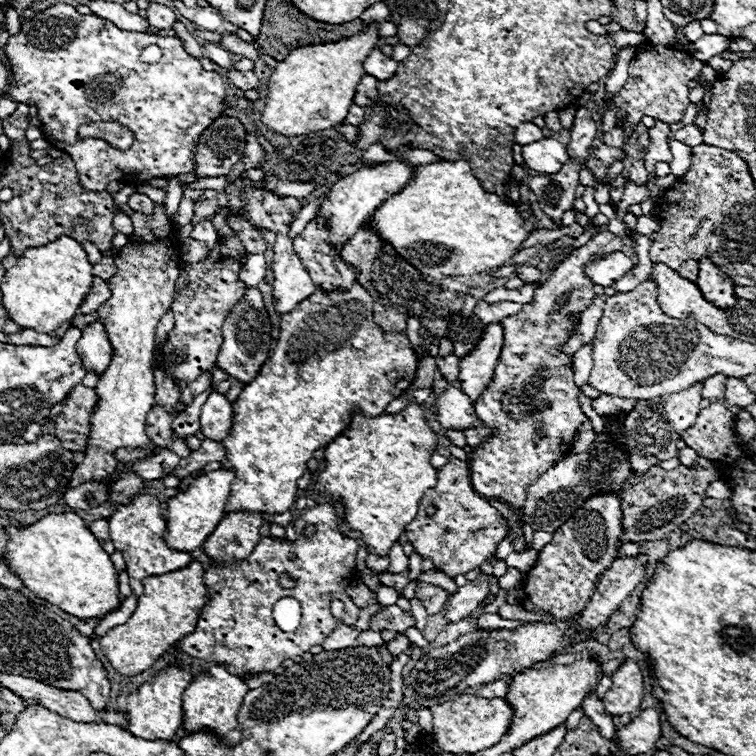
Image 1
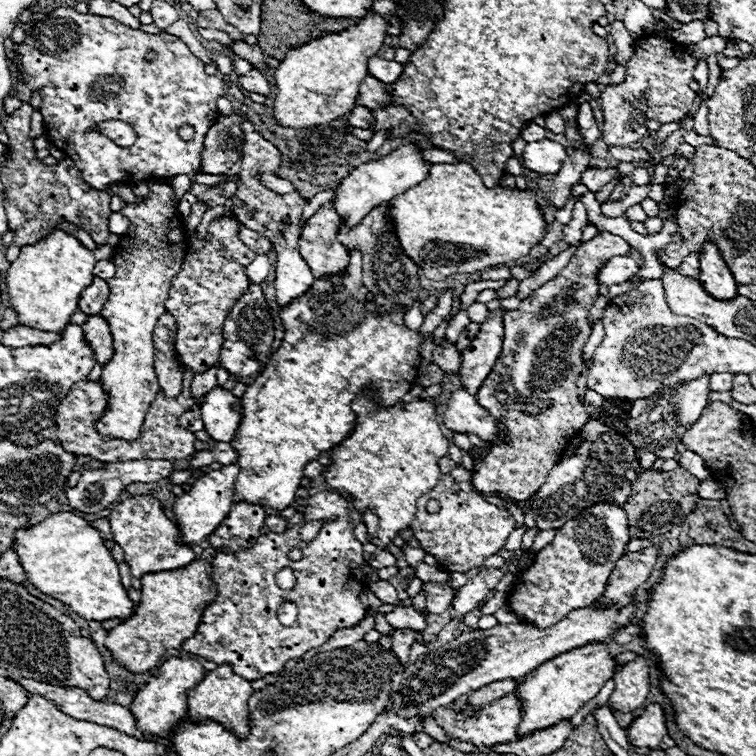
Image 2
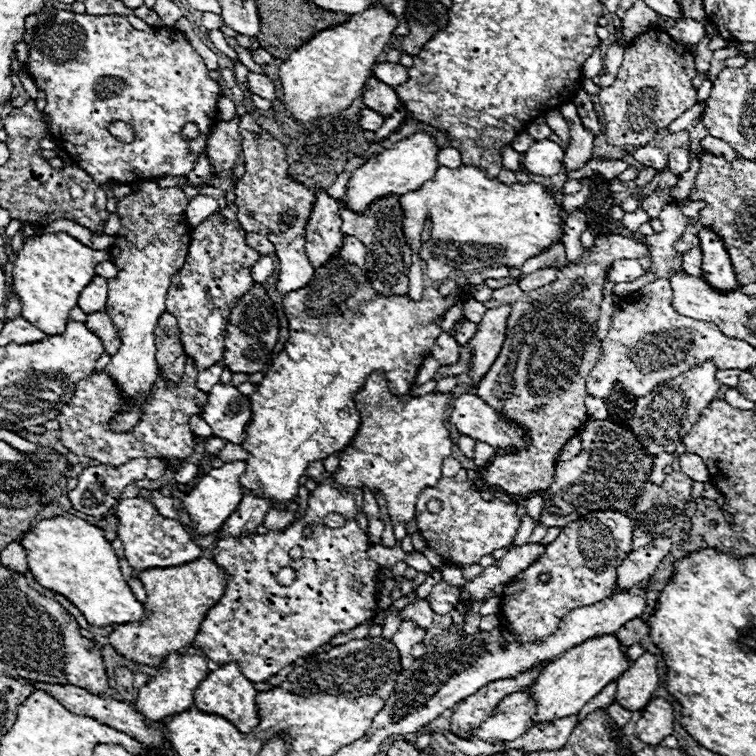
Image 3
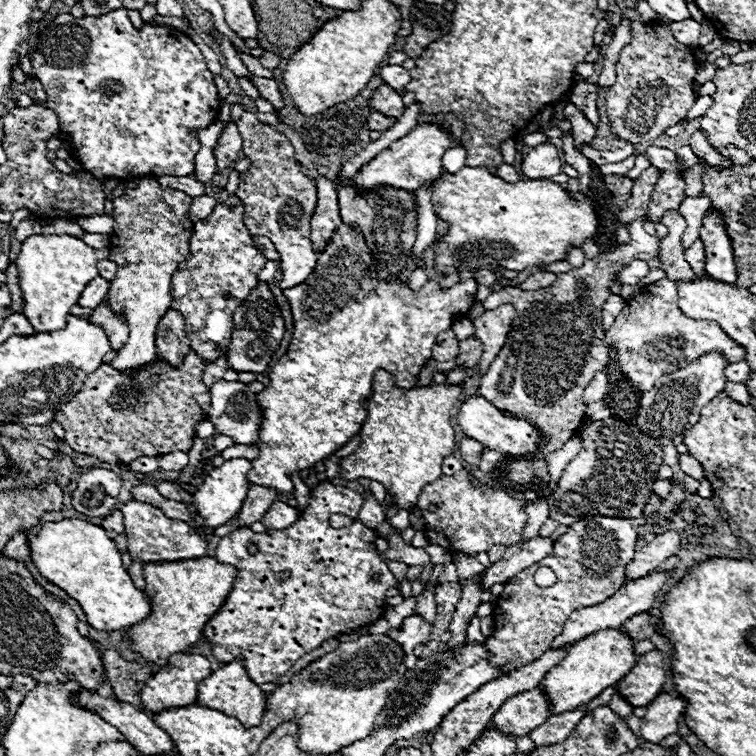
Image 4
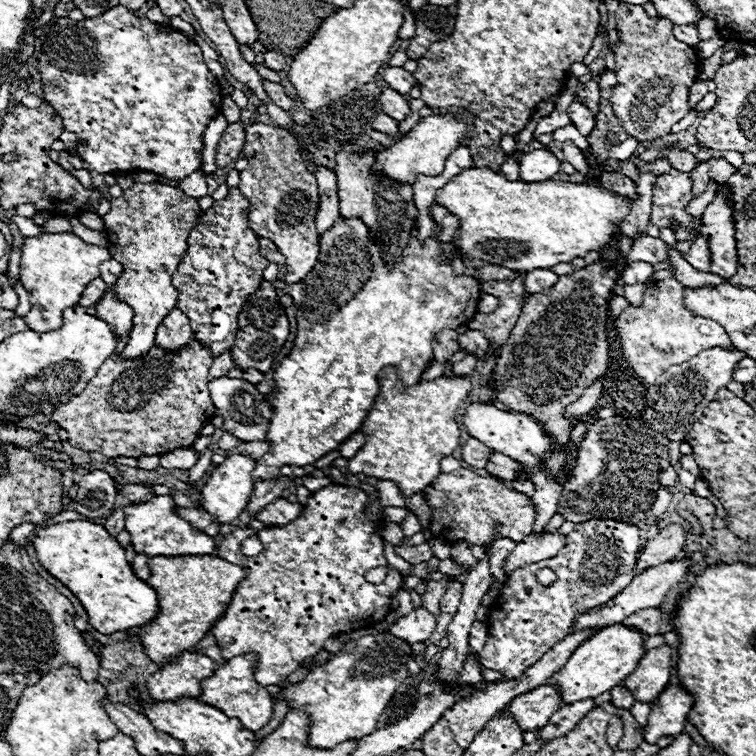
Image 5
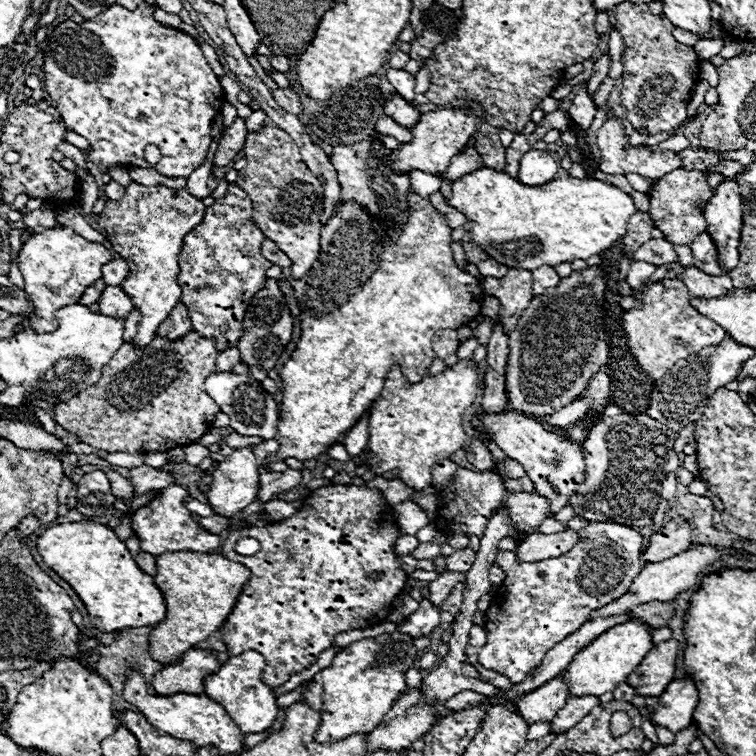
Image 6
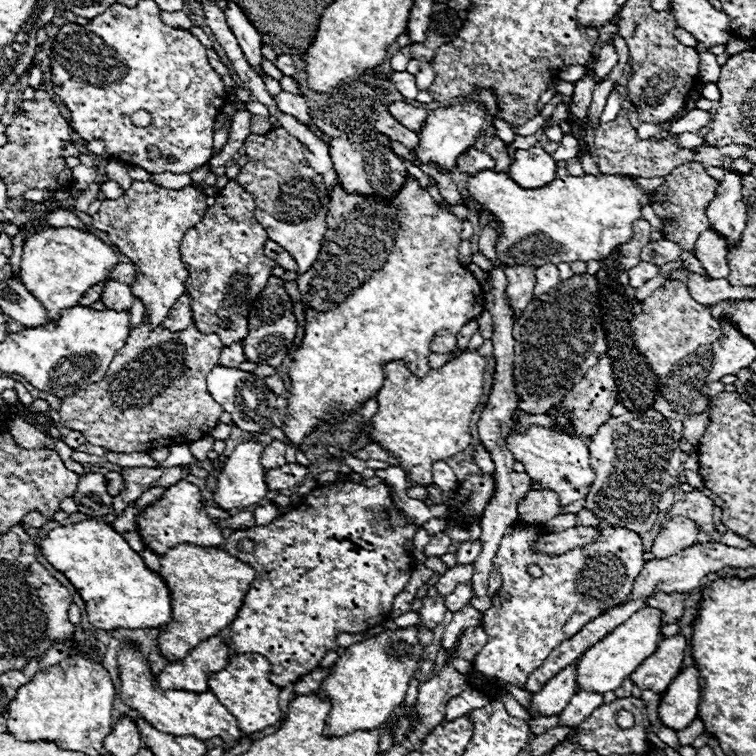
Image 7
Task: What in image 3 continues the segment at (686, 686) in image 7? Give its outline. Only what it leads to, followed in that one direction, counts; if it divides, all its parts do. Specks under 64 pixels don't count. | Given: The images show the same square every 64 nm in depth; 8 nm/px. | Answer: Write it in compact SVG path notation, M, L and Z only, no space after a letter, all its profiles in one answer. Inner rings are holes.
M654 698L644 708L642 718L638 720L636 738L648 746L658 746L666 736L674 732L674 708L664 698Z

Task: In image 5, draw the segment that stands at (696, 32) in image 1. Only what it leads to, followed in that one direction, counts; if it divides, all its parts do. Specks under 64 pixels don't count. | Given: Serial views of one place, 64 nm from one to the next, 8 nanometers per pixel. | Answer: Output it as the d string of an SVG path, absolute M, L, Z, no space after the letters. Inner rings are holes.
M674 26L674 36L676 36L676 40L680 40L688 46L696 46L700 42L696 26Z

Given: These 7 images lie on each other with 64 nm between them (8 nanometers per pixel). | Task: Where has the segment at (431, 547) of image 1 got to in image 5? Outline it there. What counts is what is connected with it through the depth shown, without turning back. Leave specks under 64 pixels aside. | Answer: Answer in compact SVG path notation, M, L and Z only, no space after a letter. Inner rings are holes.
M458 468L452 474L440 474L426 490L428 502L432 506L430 532L434 538L454 544L456 540L466 540L468 546L484 546L498 538L510 538L520 542L522 536L532 532L536 522L536 510L532 498L520 492L508 490L502 482L492 476L478 476L466 468Z

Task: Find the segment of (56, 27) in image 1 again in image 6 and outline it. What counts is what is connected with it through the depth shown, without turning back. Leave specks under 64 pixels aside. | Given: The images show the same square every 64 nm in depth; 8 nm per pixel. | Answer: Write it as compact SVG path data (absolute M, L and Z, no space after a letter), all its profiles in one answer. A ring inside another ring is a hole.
M146 2L136 10L114 4L82 24L72 20L58 24L48 38L44 74L46 92L50 100L58 104L56 108L62 114L66 128L90 142L92 150L88 152L88 160L98 168L110 168L114 164L136 166L154 168L158 174L172 178L188 178L206 160L212 142L212 122L226 100L220 78L208 66L198 42L178 28L162 26L154 18L154 6L146 6ZM148 144L158 146L162 152L160 162L154 166L144 160L144 148Z

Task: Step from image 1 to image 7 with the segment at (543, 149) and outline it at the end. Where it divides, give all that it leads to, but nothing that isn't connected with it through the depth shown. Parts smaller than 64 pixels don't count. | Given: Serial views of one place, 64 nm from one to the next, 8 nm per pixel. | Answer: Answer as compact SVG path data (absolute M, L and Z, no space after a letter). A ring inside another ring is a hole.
M518 148L506 174L522 188L542 188L556 178L556 162L542 148Z

